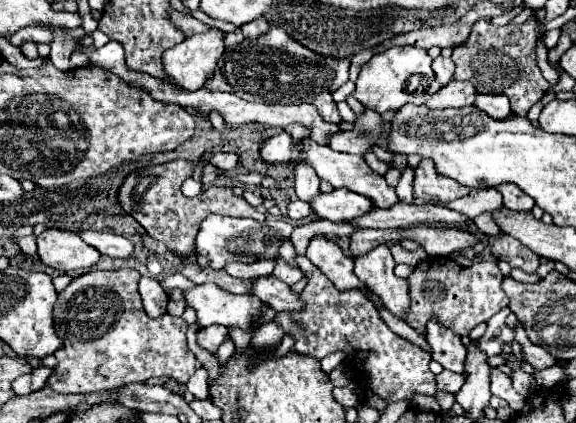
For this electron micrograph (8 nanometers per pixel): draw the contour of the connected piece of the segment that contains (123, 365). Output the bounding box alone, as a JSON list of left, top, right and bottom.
[48,270,196,394]

